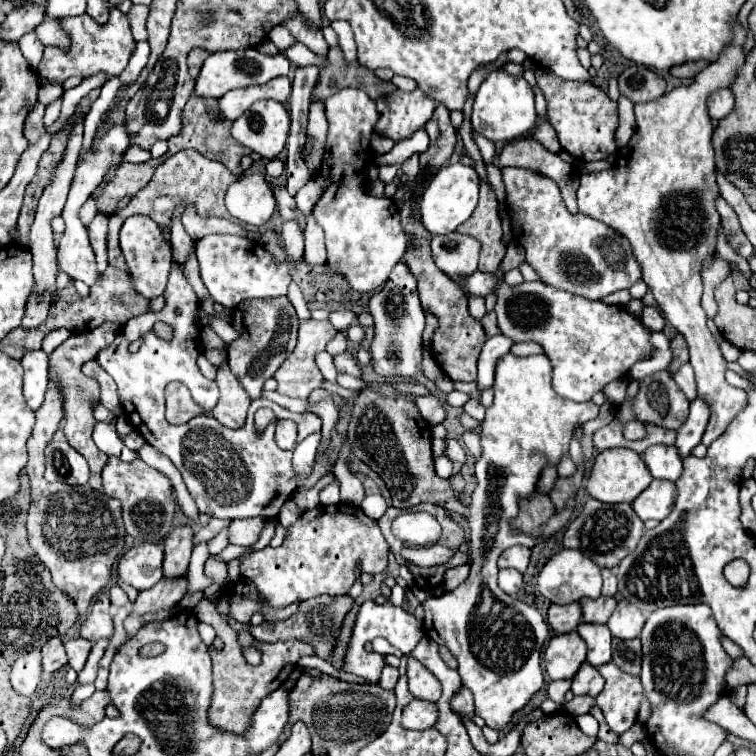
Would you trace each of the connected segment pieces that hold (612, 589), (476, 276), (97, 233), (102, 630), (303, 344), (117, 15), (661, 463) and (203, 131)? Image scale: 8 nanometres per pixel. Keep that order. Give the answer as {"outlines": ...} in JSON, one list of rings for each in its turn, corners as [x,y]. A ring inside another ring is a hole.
{"outlines":[[[[603,568],[603,596],[617,596],[617,578],[613,574],[613,570]]],[[[481,270],[463,276],[459,282],[467,296],[487,296],[497,292],[495,312],[499,312],[497,320],[501,332],[513,342],[533,340],[545,348],[555,370],[553,388],[563,398],[575,402],[591,400],[605,384],[622,378],[633,364],[655,354],[655,348],[649,342],[649,330],[621,306],[607,306],[599,300],[591,302],[543,282],[523,282],[515,288],[505,284],[497,286],[495,276]]],[[[97,212],[93,222],[87,226],[87,232],[89,232],[91,248],[95,252],[97,269],[103,273],[109,265],[107,260],[107,214]]],[[[103,594],[87,614],[85,622],[81,624],[81,636],[85,640],[99,640],[99,638],[111,638],[113,636],[113,622],[109,616],[109,598]]],[[[301,322],[297,348],[275,374],[279,394],[309,398],[309,394],[323,384],[323,376],[315,364],[315,354],[325,350],[325,344],[335,334],[337,330],[329,322]]],[[[119,8],[111,10],[111,18],[109,18],[107,26],[95,26],[95,20],[91,20],[87,14],[75,16],[75,18],[63,18],[61,26],[71,36],[71,48],[67,52],[53,48],[53,46],[45,48],[45,54],[43,54],[41,64],[39,64],[39,74],[43,78],[63,82],[71,76],[87,78],[87,76],[93,76],[97,72],[117,76],[129,64],[129,58],[135,50],[135,40],[133,40],[133,34],[131,34],[129,20]]],[[[651,446],[651,450],[645,452],[643,460],[657,480],[675,482],[683,472],[683,462],[679,454],[675,454],[675,446]]],[[[195,92],[191,94],[191,98],[199,98],[199,106],[195,106],[195,110],[199,110],[199,114],[183,114],[183,128],[175,138],[169,138],[169,150],[165,156],[171,156],[173,152],[179,152],[185,148],[193,148],[199,154],[207,156],[209,160],[225,164],[233,174],[239,174],[239,162],[245,154],[249,154],[249,150],[243,150],[243,146],[239,146],[231,138],[231,132],[229,132],[231,126],[207,126],[207,122],[211,122],[211,114],[219,114],[219,102],[215,98],[201,98]],[[207,102],[215,102],[215,106],[207,106]]]]}

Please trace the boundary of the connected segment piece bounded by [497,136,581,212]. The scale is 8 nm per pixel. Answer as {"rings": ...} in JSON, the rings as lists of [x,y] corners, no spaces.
{"rings":[[[529,136],[513,140],[503,146],[497,168],[509,168],[509,166],[533,170],[537,174],[551,178],[559,186],[567,210],[577,212],[575,196],[577,196],[579,178],[581,178],[581,170],[577,170],[577,166],[567,164],[557,154],[547,152],[539,142],[535,142]]]}

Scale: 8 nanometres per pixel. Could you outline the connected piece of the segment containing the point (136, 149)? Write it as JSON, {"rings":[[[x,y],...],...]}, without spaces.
{"rings":[[[131,146],[131,150],[127,150],[125,162],[147,162],[149,158],[151,158],[149,150],[145,150],[141,146]]]}

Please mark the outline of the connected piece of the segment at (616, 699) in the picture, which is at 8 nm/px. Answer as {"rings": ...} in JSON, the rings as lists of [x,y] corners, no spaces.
{"rings":[[[613,662],[599,666],[599,672],[605,678],[605,688],[597,696],[597,706],[611,730],[623,734],[635,724],[639,714],[639,704],[643,700],[641,678],[625,674]]]}

